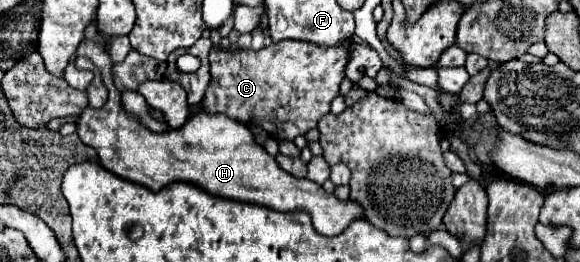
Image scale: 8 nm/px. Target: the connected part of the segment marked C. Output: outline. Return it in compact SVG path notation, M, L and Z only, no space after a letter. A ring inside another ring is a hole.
M352 39L342 41L334 47L322 47L308 41L280 41L272 43L260 51L218 51L212 47L210 53L210 75L212 81L202 99L202 107L208 113L224 113L240 123L256 123L264 127L274 139L294 139L314 129L318 121L330 113L330 103L340 95L340 83L344 79L344 69L350 59Z

